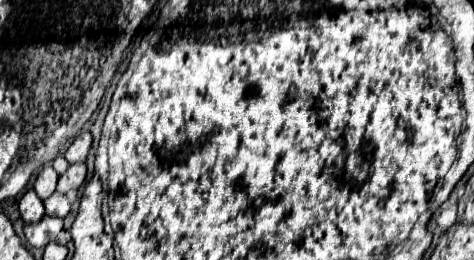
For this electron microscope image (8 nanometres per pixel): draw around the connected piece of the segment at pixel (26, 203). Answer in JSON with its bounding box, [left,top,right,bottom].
[20,190,46,224]

